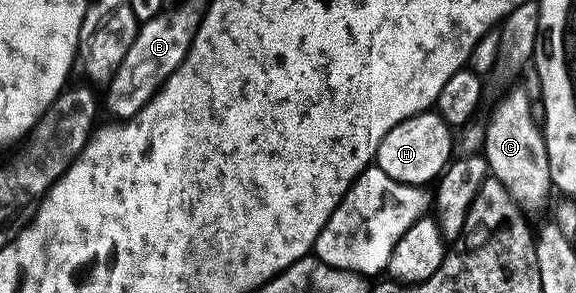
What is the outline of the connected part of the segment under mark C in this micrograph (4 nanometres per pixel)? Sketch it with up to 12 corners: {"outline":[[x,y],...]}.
{"outline":[[514,87],[484,127],[489,174],[522,213],[552,192],[530,95]]}

